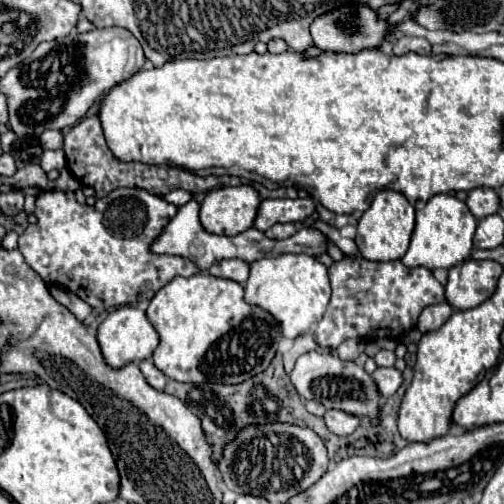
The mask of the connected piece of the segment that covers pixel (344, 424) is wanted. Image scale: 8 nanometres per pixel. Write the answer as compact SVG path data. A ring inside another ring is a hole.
M333 409L323 415L323 421L327 429L335 435L351 435L359 425L359 419L355 415L345 415L343 411L333 411Z

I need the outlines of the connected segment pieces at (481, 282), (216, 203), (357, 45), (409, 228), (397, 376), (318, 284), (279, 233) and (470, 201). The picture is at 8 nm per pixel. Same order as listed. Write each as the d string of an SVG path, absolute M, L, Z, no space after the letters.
M465 261L449 269L449 281L445 285L447 303L459 309L473 309L487 301L503 273L503 265L497 261Z
M249 185L211 189L201 203L201 225L215 235L239 235L253 225L261 199Z
M341 7L341 11L331 11L329 15L321 15L321 19L315 19L311 23L311 37L315 41L315 47L321 51L345 51L345 53L357 53L361 49L373 49L377 47L387 35L387 21L379 21L375 11L369 11L369 7Z
M383 189L375 195L371 207L363 213L357 225L355 243L359 247L359 255L367 261L395 261L401 259L411 243L411 235L415 229L415 209L405 199L405 195Z
M377 367L375 373L373 373L373 379L375 379L381 395L391 397L401 387L403 373L399 369L395 369L395 367Z
M277 255L263 257L251 263L251 275L245 283L245 301L269 311L279 323L283 337L295 339L307 333L315 321L319 321L327 309L331 297L331 285L327 267L311 255Z
M277 223L271 227L271 231L273 231L275 239L287 239L289 235L293 235L297 231L297 225L295 223Z
M477 187L469 193L467 197L467 207L471 209L471 213L477 217L477 219L483 219L483 217L489 217L493 213L499 211L501 207L501 199L499 195L495 193L495 189L489 189L489 187Z

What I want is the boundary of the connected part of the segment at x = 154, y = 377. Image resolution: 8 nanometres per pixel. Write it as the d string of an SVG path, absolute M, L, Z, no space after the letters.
M145 359L145 361L139 361L139 369L141 369L141 373L143 373L143 377L147 379L147 383L151 385L151 387L155 387L155 389L163 389L165 387L165 383L167 383L167 377L153 365L153 361L151 359Z

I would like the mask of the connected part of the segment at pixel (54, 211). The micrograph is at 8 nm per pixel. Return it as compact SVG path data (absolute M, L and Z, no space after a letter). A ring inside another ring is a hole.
M117 189L111 191L105 199L99 199L93 207L83 205L75 199L75 193L63 191L45 191L37 197L37 223L29 225L19 237L19 251L25 261L41 275L47 285L63 287L75 293L79 299L91 305L93 315L105 313L109 307L133 305L137 303L139 293L157 293L173 277L191 277L199 269L181 257L153 255L149 243L161 233L161 227L177 213L177 207L159 199L157 195L147 193L145 189Z

